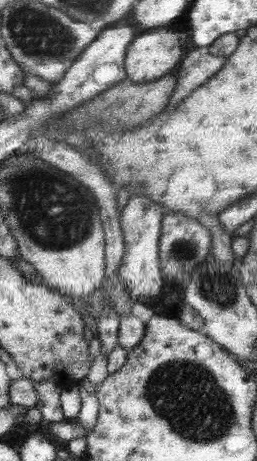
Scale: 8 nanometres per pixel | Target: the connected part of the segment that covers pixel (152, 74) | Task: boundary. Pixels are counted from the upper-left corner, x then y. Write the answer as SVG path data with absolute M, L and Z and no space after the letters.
M168 27L141 32L126 51L127 79L149 83L169 75L182 61L183 32Z

